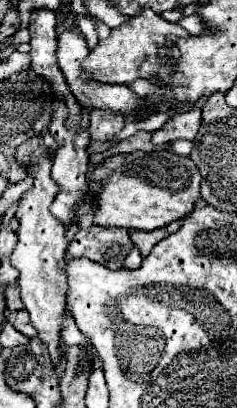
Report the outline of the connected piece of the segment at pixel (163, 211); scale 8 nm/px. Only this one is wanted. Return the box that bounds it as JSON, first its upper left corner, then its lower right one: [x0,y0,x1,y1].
[94,152,202,230]

